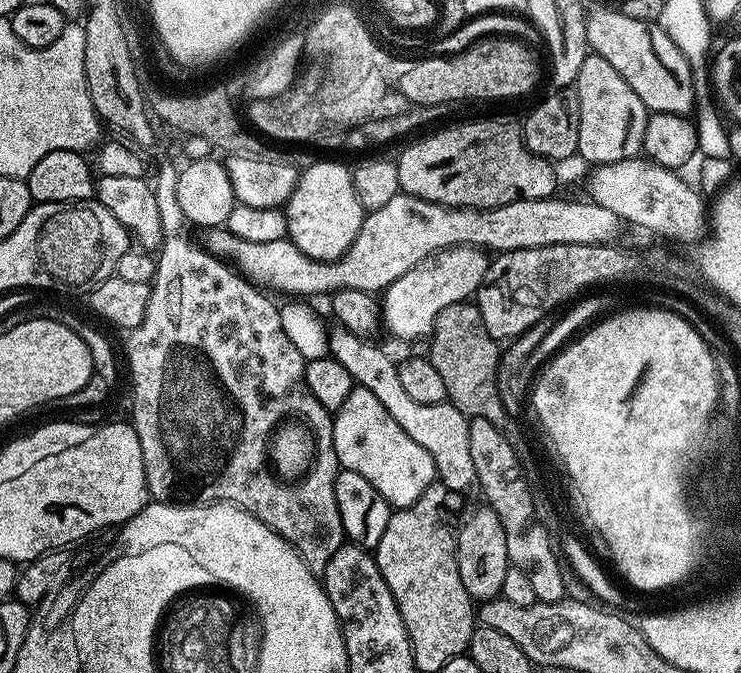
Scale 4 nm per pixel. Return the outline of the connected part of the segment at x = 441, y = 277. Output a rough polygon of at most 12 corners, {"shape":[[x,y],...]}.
{"shape":[[443,248],[382,292],[400,340],[427,337],[475,297],[485,249]]}

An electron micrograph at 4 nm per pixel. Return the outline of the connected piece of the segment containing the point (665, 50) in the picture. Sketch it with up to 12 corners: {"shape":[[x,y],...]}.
{"shape":[[589,11],[589,49],[649,113],[692,108],[694,69],[659,23]]}

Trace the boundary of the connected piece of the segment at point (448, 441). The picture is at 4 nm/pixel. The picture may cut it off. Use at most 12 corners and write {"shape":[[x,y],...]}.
{"shape":[[344,322],[327,355],[434,458],[449,493],[476,476],[470,420],[447,399],[414,402],[397,361]]}

